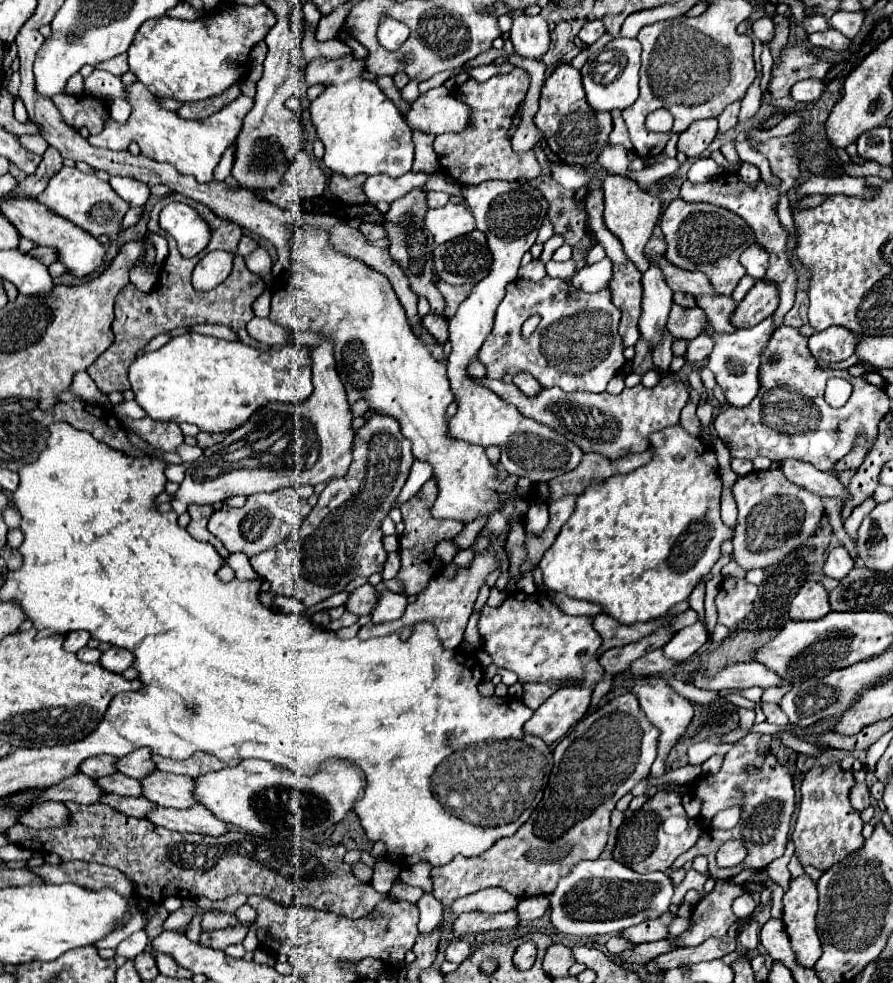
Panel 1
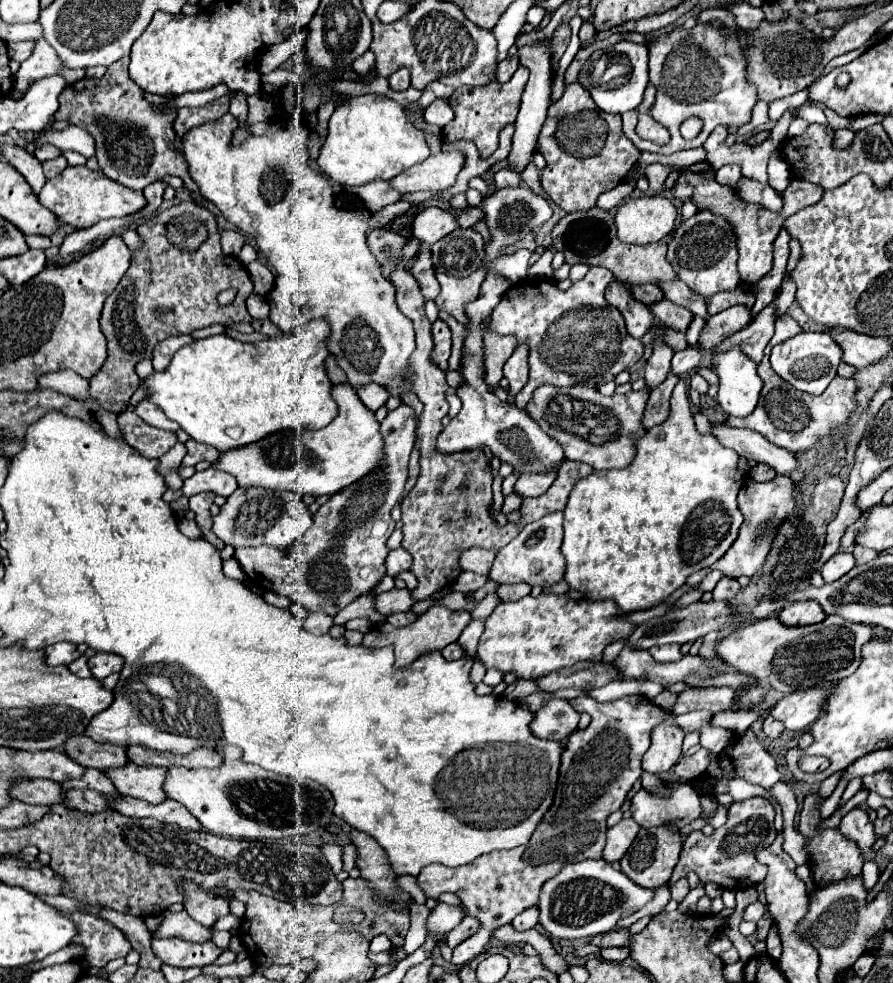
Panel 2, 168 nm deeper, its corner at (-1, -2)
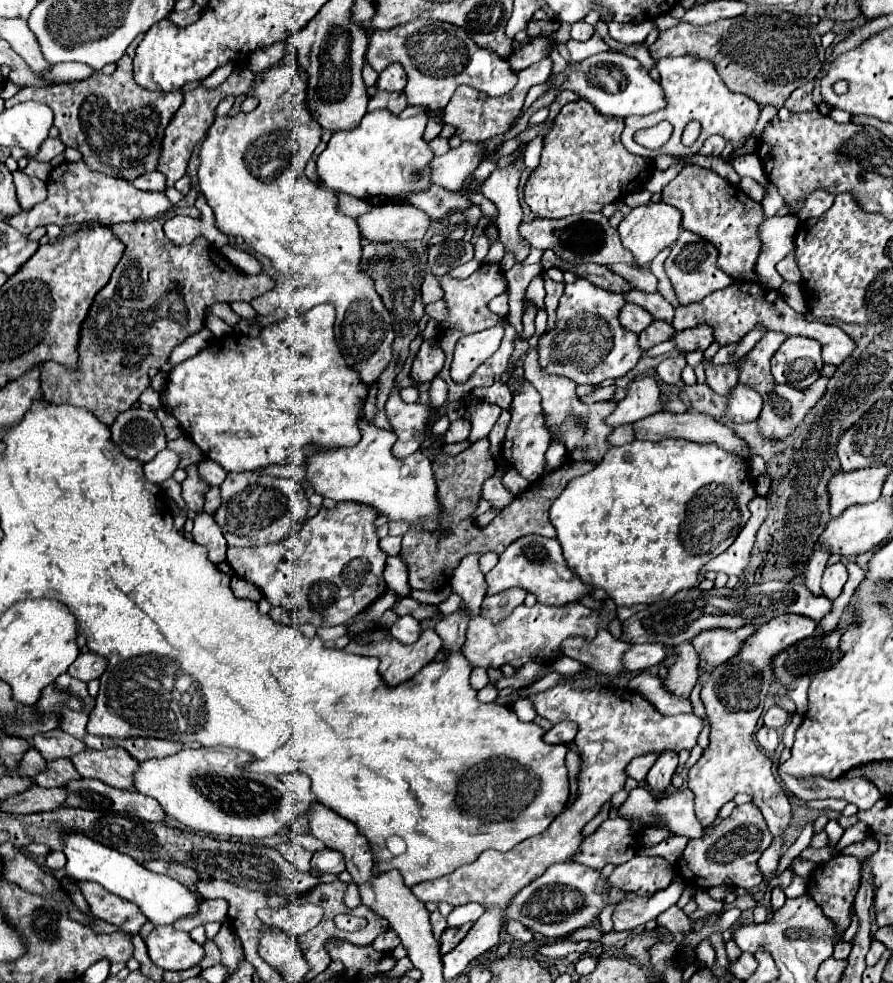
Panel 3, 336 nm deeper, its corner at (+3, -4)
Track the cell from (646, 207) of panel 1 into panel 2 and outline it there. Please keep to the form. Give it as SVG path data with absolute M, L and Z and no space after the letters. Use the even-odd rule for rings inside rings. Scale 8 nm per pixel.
M664 196L628 198L616 210L618 238L630 244L656 244L674 230L676 208Z

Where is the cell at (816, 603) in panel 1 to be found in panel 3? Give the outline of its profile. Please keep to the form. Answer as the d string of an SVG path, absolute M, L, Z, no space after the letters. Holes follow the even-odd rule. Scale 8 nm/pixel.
M782 614L762 624L754 636L750 636L738 656L728 660L726 664L712 670L712 674L702 676L702 692L700 700L706 708L710 720L710 746L704 750L702 758L688 770L688 788L696 796L696 818L706 828L716 820L718 810L730 802L738 792L750 794L754 804L762 810L768 830L772 834L772 844L760 858L758 866L764 876L764 884L776 876L780 862L780 848L784 840L784 830L792 818L792 806L784 792L784 788L776 782L772 774L772 760L760 752L754 742L754 730L758 718L764 710L766 692L770 686L770 658L780 650L792 646L794 642L810 636L816 630L816 622L812 618L804 618L800 614Z

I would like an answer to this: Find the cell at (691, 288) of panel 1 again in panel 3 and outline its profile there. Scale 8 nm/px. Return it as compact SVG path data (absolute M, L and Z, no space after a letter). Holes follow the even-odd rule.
M580 212L560 220L536 218L534 222L520 226L520 236L538 250L546 250L546 248L554 250L558 258L568 264L600 264L600 266L634 264L632 254L624 250L618 238L618 230L610 226L608 218L602 212Z

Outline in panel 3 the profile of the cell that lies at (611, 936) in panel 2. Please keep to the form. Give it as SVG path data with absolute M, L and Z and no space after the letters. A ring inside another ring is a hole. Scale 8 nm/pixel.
M560 940L560 942L544 944L544 946L540 946L538 950L540 950L540 954L550 956L550 958L564 958L564 956L568 956L570 952L580 952L580 954L584 954L588 946L590 946L588 940L586 940L586 942L562 942L562 940Z

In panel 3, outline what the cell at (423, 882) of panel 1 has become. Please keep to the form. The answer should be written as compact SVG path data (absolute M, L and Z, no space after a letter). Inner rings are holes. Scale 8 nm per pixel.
M435 910L430 914L430 923L432 926L433 935L437 941L440 940L442 933L447 927L446 918L441 916L442 915L438 912L438 910Z

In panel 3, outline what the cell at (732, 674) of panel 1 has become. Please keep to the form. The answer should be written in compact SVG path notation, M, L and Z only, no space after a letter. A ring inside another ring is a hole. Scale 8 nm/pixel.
M600 630L592 642L584 642L582 638L568 638L562 644L566 656L608 676L618 676L624 672L622 656L624 650L630 648L628 642L614 638L608 630Z

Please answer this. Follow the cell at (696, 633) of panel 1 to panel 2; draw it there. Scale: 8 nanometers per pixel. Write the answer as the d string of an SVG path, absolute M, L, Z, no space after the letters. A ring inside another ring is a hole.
M668 644L668 646L652 646L650 650L650 656L658 662L676 662L682 658L680 654L680 646L676 644Z

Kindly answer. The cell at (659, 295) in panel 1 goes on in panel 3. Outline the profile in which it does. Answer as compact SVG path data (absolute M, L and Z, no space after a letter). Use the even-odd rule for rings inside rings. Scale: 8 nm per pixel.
M644 374L640 378L640 382L632 382L628 386L626 398L618 402L616 410L608 416L606 422L616 428L620 424L636 422L636 420L642 420L650 414L669 410L673 413L684 413L687 411L687 407L678 399L662 405L656 378L652 378L650 374Z

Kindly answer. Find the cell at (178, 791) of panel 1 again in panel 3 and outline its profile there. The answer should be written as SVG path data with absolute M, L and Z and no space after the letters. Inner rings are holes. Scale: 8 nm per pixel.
M88 748L76 754L72 762L84 778L96 778L100 782L108 782L108 786L116 786L118 790L134 790L132 778L140 762L122 748L108 748L108 750Z

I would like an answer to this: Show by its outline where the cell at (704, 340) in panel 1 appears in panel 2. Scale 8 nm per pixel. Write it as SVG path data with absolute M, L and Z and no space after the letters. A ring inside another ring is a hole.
M688 346L686 350L680 350L680 352L674 354L674 358L672 358L672 372L676 376L682 376L682 374L692 372L694 368L698 368L698 364L700 364L700 350Z

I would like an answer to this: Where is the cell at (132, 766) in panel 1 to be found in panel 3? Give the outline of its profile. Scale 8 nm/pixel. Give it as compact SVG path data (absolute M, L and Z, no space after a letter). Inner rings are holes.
M52 730L46 734L36 734L34 746L36 746L36 750L42 752L42 756L46 760L72 758L72 754L80 754L80 750L88 748L84 742L66 734L64 730Z

